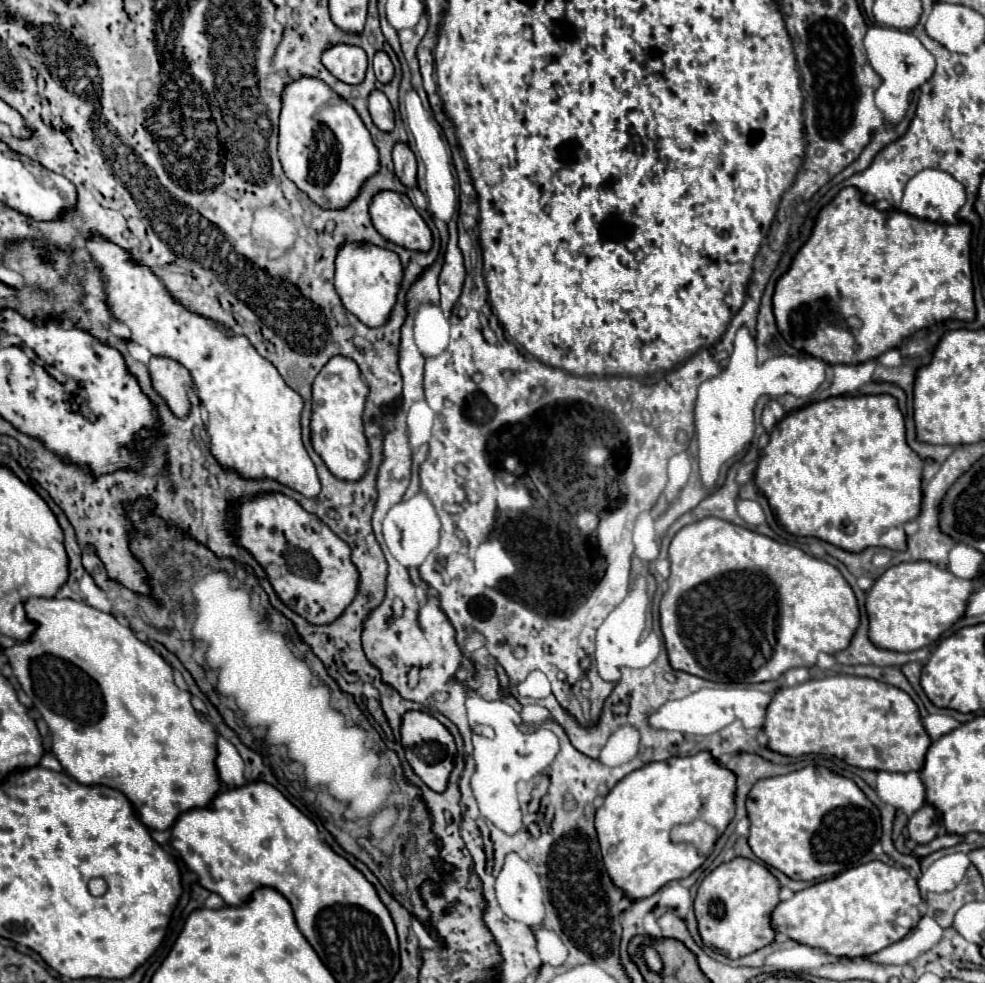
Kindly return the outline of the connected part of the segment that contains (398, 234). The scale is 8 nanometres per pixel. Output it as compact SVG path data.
M381 192L381 196L373 198L369 214L373 226L385 240L415 252L431 250L431 230L407 196L397 192Z

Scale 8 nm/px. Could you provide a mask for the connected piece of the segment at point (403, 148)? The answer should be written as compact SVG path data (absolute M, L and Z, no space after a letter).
M401 142L397 148L393 148L393 162L395 162L395 174L407 188L417 186L417 160L411 148Z

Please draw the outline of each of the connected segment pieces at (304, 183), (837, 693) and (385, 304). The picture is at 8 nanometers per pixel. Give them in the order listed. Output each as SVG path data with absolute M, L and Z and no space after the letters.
M305 78L285 86L279 132L279 160L287 178L321 208L347 208L365 180L379 172L379 150L369 130L355 108L321 80Z
M847 674L813 678L791 688L781 688L767 708L767 720L763 730L769 738L767 746L779 754L787 756L825 754L837 756L847 764L859 768L887 770L887 772L911 772L911 770L919 772L925 764L925 752L931 746L931 738L923 726L917 704L911 700L907 692L901 692L899 688L893 688L891 684L873 678L847 676Z
M345 244L337 254L335 266L335 290L343 306L365 326L383 326L391 316L403 282L403 266L399 262L399 256L391 250L377 248L373 244Z

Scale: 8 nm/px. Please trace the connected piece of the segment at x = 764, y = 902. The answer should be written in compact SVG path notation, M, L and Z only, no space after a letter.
M733 858L717 866L703 878L695 898L695 916L705 946L727 958L741 958L769 946L775 940L771 912L779 904L779 890L779 880L759 862Z

